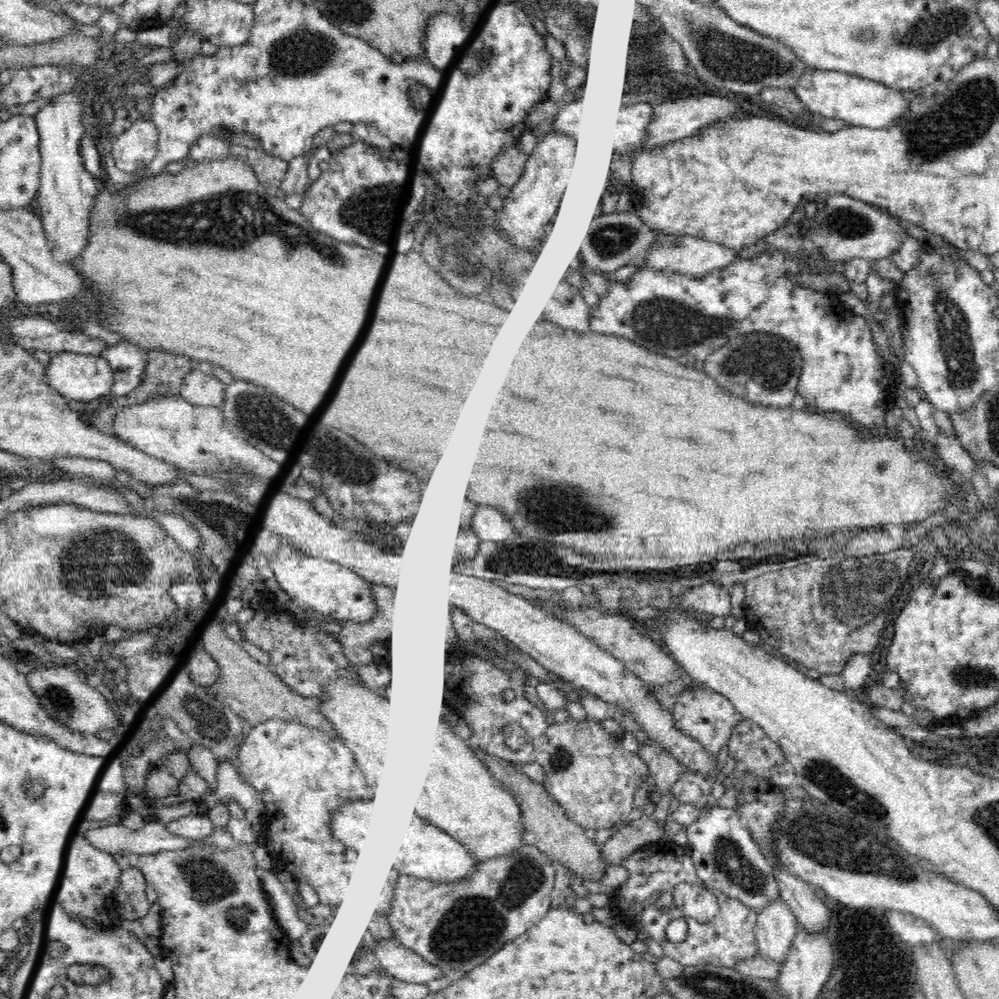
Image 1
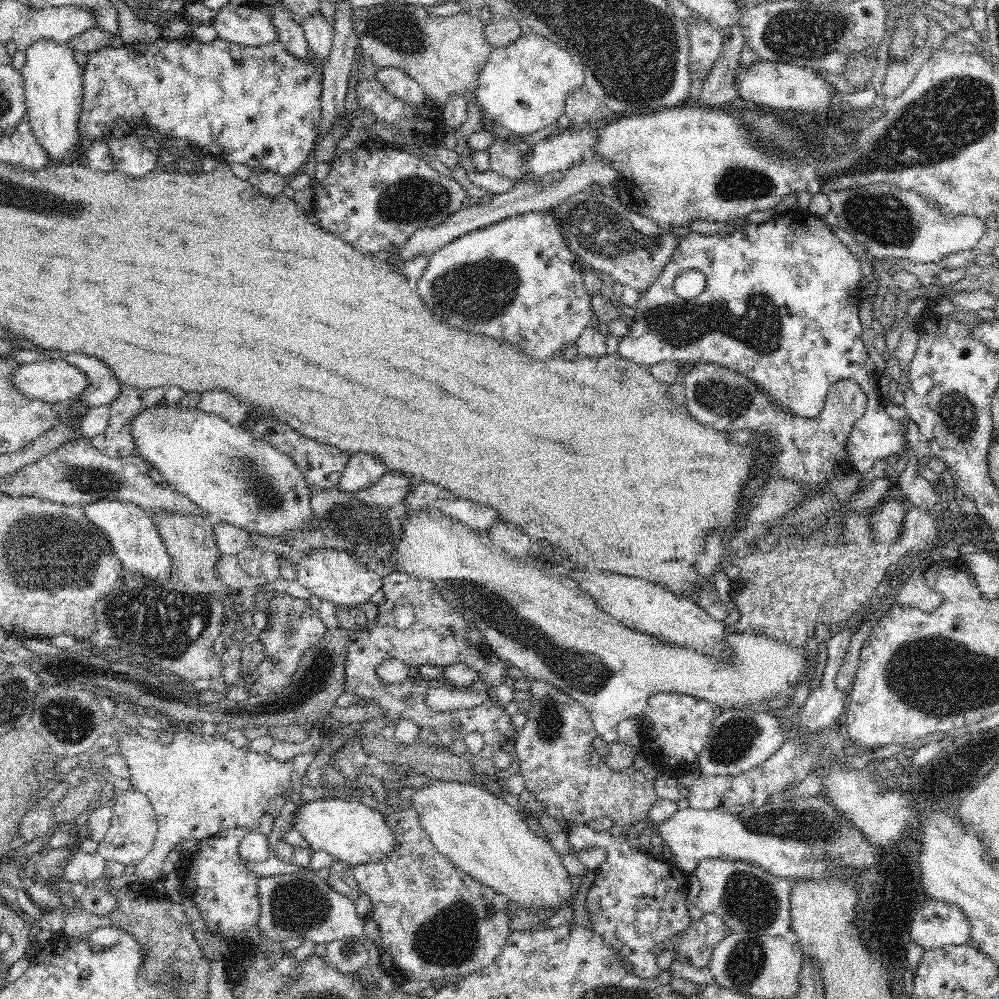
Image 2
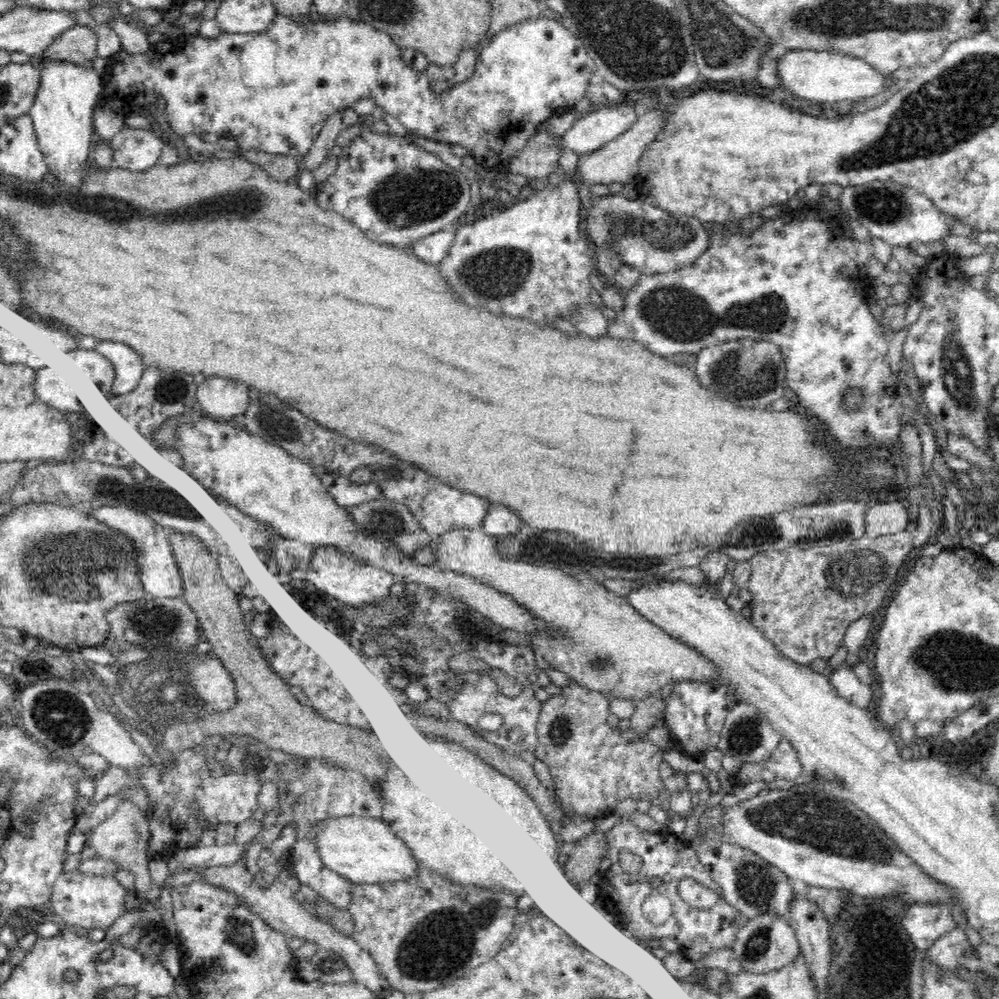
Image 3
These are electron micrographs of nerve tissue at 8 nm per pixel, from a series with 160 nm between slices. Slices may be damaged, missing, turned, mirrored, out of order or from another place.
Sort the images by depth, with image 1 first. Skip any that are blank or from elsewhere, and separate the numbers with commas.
1, 3, 2

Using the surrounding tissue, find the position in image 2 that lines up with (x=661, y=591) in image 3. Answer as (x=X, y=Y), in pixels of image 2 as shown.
(x=649, y=602)

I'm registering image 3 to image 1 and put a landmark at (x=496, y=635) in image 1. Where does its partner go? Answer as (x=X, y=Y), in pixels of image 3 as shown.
(x=493, y=622)

